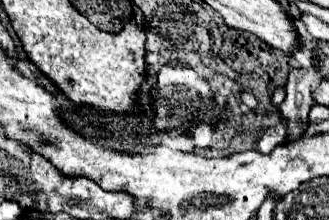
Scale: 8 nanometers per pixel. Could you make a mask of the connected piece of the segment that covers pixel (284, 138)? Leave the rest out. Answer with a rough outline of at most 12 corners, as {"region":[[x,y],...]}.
{"region":[[284,120],[262,134],[256,150],[270,154],[276,146],[288,142]]}

